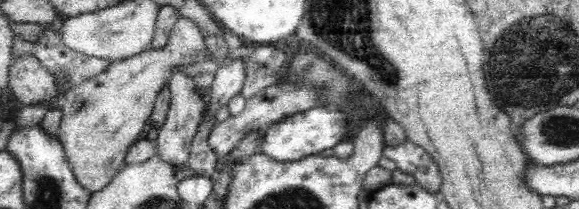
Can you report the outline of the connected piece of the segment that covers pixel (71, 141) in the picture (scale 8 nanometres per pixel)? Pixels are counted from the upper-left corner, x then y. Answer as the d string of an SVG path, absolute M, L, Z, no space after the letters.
M180 17L162 47L150 47L136 56L110 63L101 73L66 91L61 98L58 138L82 188L96 193L118 174L130 146L148 123L160 90L168 88L172 76L184 66L207 60L206 51L202 30L188 18Z

